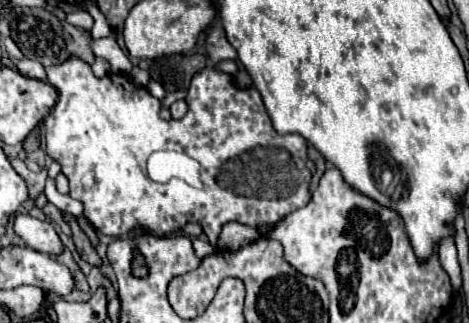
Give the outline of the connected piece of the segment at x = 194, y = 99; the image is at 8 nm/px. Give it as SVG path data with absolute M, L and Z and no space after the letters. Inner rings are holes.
M71 54L65 62L61 64L55 64L55 66L49 66L47 68L47 82L57 88L57 102L55 106L51 108L49 116L45 116L43 120L43 130L45 130L45 152L51 160L59 162L61 164L61 172L67 176L69 184L71 184L71 192L69 196L75 198L75 200L81 200L85 210L85 218L97 228L97 232L101 234L107 234L107 236L127 236L131 230L135 228L141 228L141 230L147 230L149 234L157 236L157 238L163 238L163 236L169 236L177 230L181 230L187 222L197 222L201 224L203 232L207 234L209 242L215 246L217 244L217 238L221 234L221 228L229 222L241 222L245 226L251 226L251 228L259 228L259 226L269 226L269 224L277 224L281 222L285 216L289 216L293 210L299 210L303 206L309 204L311 200L311 170L307 168L307 140L299 134L277 134L277 130L273 128L271 124L271 118L263 106L263 100L261 100L261 94L255 90L255 88L237 88L233 78L225 72L219 72L215 68L205 68L201 72L197 72L191 80L189 89L187 90L187 96L185 101L189 106L187 114L177 120L177 122L165 122L161 116L159 116L159 102L157 98L153 98L145 88L137 86L129 76L125 74L109 74L105 78L97 78L91 70L91 66L81 60L79 56ZM157 150L177 150L177 152L185 152L189 154L191 158L195 158L199 164L201 164L201 180L203 180L203 186L205 190L197 190L197 188L191 188L189 184L185 182L169 182L169 184L157 184L153 182L149 176L147 176L147 170L145 170L145 162L147 158L157 152Z

